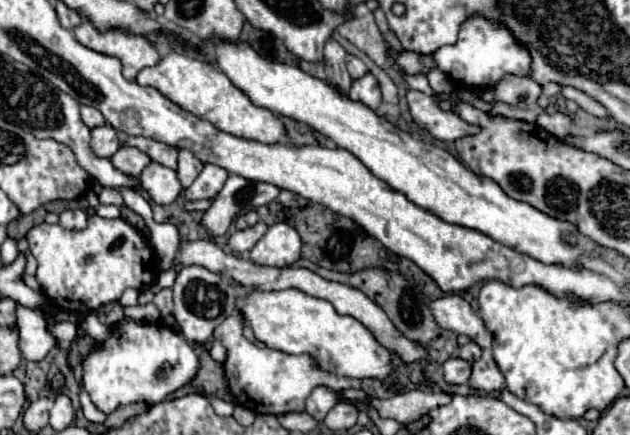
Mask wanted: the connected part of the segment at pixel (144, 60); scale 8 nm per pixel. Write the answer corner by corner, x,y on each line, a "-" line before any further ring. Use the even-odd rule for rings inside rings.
83,18
73,34
87,48
117,56
123,64
123,76
127,76
127,80
135,80
139,70
155,66
161,60
155,44
147,36
131,34
125,28
109,28
101,32
87,18

